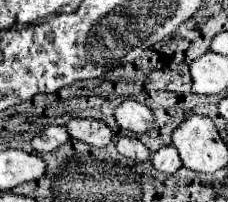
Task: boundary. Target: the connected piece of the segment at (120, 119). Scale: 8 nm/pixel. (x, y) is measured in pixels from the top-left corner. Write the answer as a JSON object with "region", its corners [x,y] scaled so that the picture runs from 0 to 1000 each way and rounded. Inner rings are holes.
{"region":[[[544,495],[509,545],[500,584],[526,634],[588,644],[588,653],[640,653],[667,634],[667,545],[596,495]]]}

